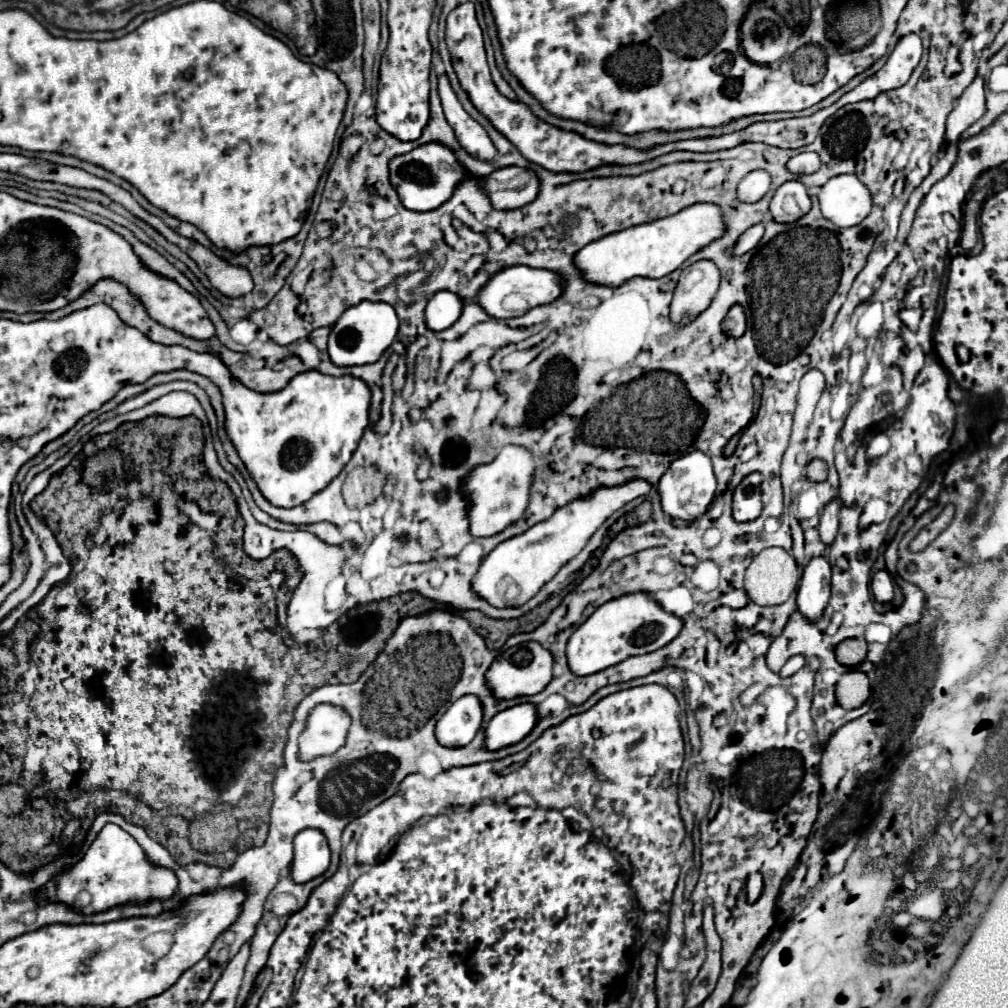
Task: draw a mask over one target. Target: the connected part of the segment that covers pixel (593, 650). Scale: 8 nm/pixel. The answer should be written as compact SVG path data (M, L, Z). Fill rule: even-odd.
M628 593L600 605L570 637L566 647L568 665L576 675L592 675L632 655L646 655L668 645L682 631L684 621L668 611L648 593Z

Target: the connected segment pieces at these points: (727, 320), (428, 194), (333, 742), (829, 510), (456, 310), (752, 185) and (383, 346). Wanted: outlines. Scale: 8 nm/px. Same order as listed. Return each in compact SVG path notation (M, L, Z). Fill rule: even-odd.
M734 305L728 315L724 317L724 323L722 323L722 331L728 335L728 337L742 337L746 329L746 317L744 317L744 311L740 305Z
M442 143L420 145L416 149L412 149L410 153L398 155L390 161L390 181L392 181L394 189L398 191L402 205L410 211L438 209L452 197L456 185L460 185L468 177L470 177L470 173L460 165L454 151Z
M318 705L308 717L308 727L300 735L300 759L334 753L344 745L350 727L350 717L334 705Z
M832 499L826 503L820 515L820 539L826 545L830 545L838 533L838 511L840 511L840 503L838 499Z
M438 291L426 305L426 325L432 331L452 327L462 315L462 299L452 291Z
M750 171L738 185L738 199L742 203L760 201L770 189L770 175L766 171Z
M362 301L348 307L334 323L328 339L328 355L334 365L366 365L376 363L382 353L392 345L398 333L398 315L388 303Z

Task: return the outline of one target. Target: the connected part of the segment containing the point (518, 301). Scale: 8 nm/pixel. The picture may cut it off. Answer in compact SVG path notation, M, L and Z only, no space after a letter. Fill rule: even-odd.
M516 265L516 267L506 267L498 271L478 293L478 305L484 307L484 311L496 319L510 319L510 317L520 317L526 311L552 303L556 301L562 291L566 289L566 279L550 269L534 269L526 265Z

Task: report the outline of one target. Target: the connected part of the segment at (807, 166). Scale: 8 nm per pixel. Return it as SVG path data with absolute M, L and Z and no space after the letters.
M800 153L788 161L788 171L796 175L810 175L820 169L820 157L816 153Z

